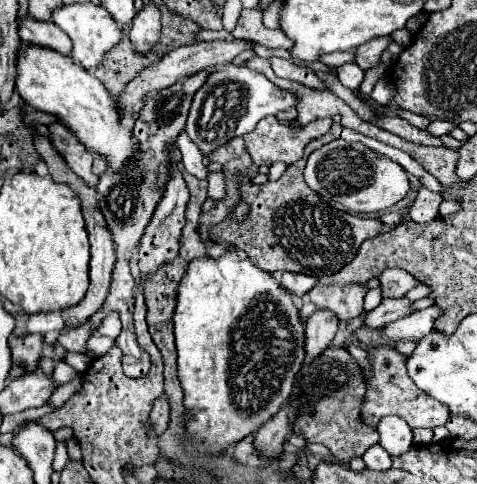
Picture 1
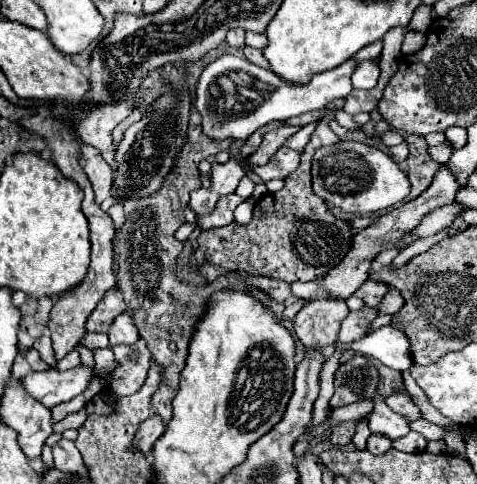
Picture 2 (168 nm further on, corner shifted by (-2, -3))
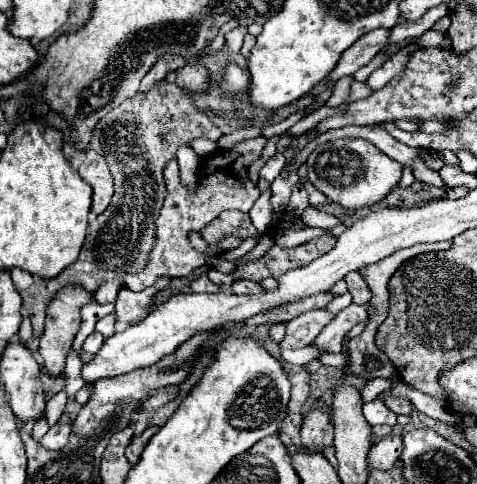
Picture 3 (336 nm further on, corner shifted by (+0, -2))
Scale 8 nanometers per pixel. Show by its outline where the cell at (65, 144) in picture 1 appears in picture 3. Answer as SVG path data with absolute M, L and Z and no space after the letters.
M87 150L85 160L79 166L79 174L93 188L91 210L101 214L109 206L109 200L113 196L113 178L111 178L111 172L109 172L105 158L99 156L95 150Z

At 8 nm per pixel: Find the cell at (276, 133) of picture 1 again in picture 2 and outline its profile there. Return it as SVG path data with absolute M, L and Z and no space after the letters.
M281 147L263 167L253 167L253 171L263 179L263 181L271 181L271 179L285 179L287 175L291 175L295 169L299 167L299 153Z

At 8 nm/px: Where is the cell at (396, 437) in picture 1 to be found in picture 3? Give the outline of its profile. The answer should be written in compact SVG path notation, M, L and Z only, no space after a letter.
M373 400L373 402L363 404L363 416L367 418L367 422L371 426L375 426L375 424L395 426L397 424L397 416L381 400Z

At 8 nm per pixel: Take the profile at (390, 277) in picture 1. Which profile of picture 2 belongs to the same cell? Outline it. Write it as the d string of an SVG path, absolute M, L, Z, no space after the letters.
M367 279L359 289L357 289L357 297L363 299L363 303L367 307L377 307L381 303L381 297L387 293L387 285L381 283L381 281L373 281L373 279Z

